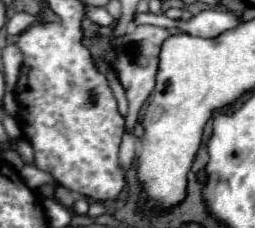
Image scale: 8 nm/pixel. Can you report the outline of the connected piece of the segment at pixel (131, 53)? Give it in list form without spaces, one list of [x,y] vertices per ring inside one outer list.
[[[138,25],[138,27],[130,27],[124,35],[116,37],[114,33],[108,35],[94,35],[92,45],[90,45],[90,53],[92,53],[92,61],[94,65],[102,71],[102,63],[110,69],[116,71],[118,81],[122,83],[128,103],[130,103],[130,115],[128,115],[128,129],[132,131],[136,125],[136,115],[140,111],[140,107],[144,105],[144,101],[148,99],[148,95],[154,91],[154,77],[156,77],[156,69],[158,69],[158,53],[160,53],[160,45],[162,41],[168,37],[170,33],[162,27],[152,27],[152,25]]]

